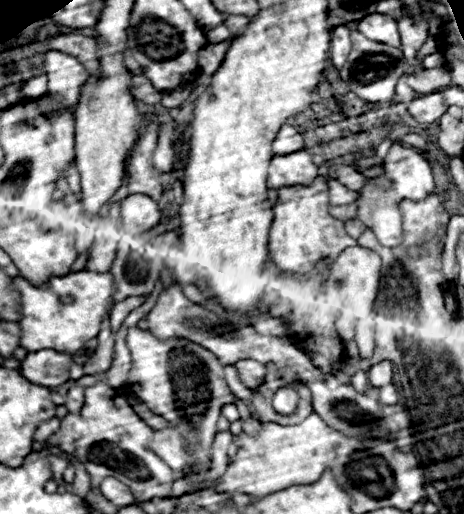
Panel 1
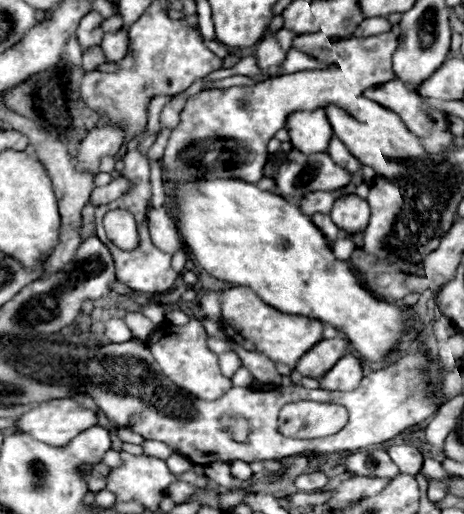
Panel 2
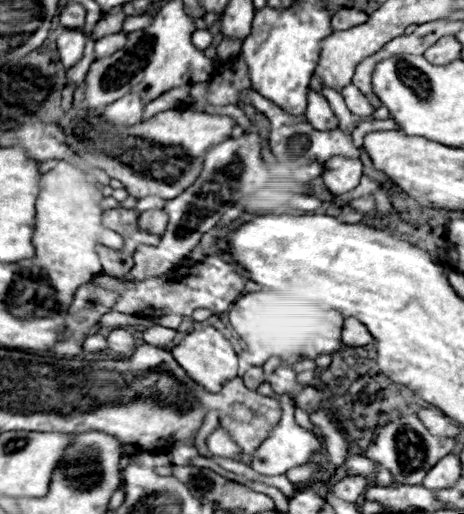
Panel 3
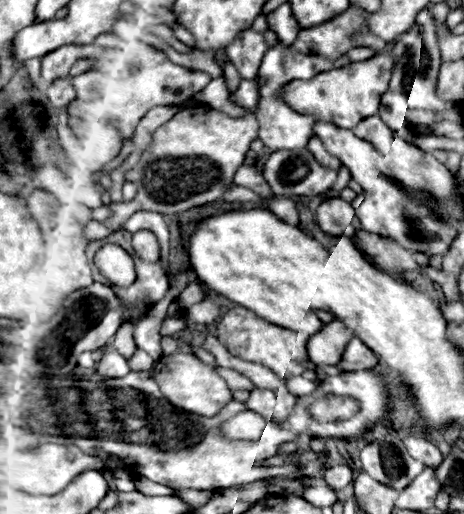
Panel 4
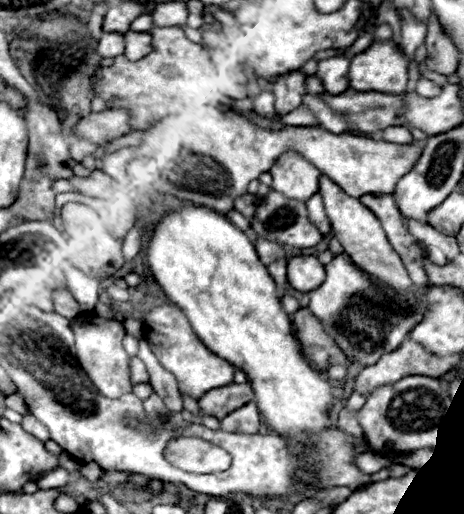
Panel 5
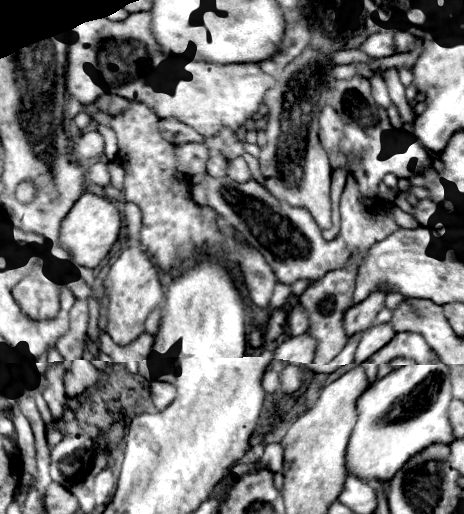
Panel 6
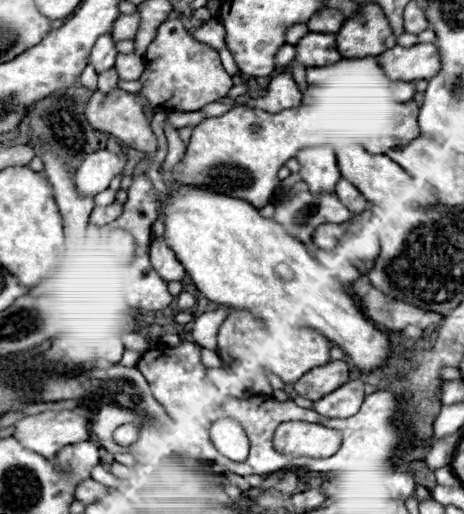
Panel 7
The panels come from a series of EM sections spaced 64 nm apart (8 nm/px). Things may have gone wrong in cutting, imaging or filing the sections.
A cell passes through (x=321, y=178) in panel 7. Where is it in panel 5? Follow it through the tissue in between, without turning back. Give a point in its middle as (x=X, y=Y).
(x=297, y=180)

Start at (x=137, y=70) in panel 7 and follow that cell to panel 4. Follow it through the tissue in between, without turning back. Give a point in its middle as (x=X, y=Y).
(x=88, y=84)

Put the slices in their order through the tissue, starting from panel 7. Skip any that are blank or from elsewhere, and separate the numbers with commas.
7, 2, 5, 4, 1, 3, 6

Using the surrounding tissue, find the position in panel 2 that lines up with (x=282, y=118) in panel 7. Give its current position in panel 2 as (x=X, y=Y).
(x=270, y=90)

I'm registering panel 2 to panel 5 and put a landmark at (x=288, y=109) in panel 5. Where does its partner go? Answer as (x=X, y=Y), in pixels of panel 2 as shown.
(x=276, y=62)

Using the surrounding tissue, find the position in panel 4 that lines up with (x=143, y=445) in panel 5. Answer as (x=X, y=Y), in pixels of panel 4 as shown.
(x=282, y=417)

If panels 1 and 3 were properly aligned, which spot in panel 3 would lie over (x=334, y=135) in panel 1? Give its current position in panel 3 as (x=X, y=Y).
(x=347, y=388)

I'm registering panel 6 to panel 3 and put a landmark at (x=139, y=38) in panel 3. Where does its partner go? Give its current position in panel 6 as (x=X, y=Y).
(x=383, y=115)

